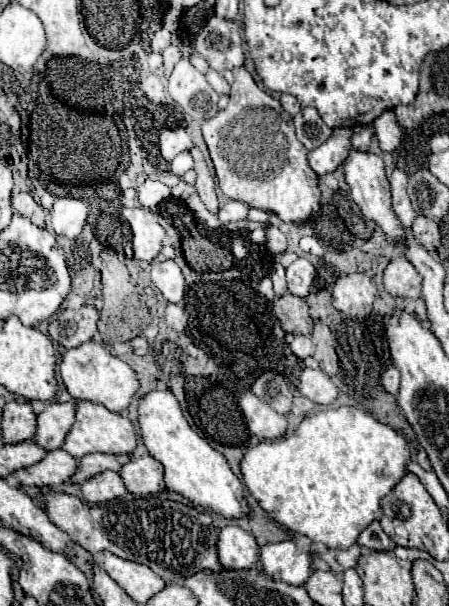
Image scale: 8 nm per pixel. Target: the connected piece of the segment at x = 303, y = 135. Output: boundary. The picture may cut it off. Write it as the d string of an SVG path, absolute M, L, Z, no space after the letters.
M302 107L302 111L294 117L294 125L298 139L308 151L320 147L332 133L332 129L322 121L314 107Z

